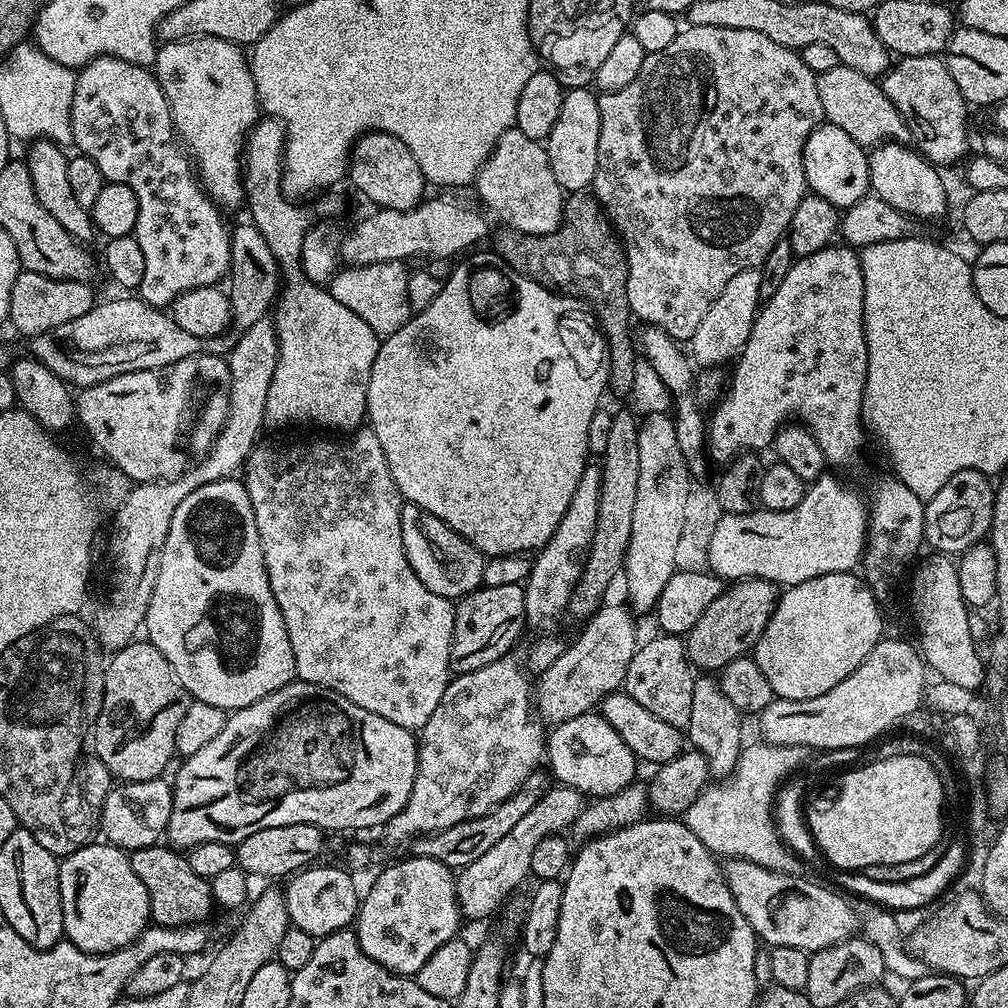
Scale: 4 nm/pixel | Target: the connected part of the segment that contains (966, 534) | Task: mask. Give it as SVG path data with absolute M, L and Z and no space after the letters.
M958 470L958 474L954 474L954 478L950 478L950 482L924 505L927 547L940 554L963 554L967 548L973 548L988 535L993 506L993 481L978 470Z

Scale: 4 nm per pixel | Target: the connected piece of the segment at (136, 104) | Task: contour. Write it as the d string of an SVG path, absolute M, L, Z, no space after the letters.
M99 56L92 60L76 72L70 126L75 151L89 156L94 166L102 170L105 181L130 186L138 198L138 222L134 235L146 258L146 274L142 274L139 299L152 308L164 310L186 290L219 285L232 267L232 234L229 225L224 225L220 217L221 209L204 191L189 153L174 135L168 100L155 75L145 65L131 64L122 58Z

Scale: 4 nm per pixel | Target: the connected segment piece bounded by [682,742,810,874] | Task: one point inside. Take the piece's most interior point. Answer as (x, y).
(734, 818)

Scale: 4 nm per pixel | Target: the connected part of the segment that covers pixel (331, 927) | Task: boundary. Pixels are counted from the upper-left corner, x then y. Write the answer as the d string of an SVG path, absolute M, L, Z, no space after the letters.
M309 866L295 873L290 880L292 885L283 889L291 927L306 930L306 934L317 938L351 929L356 914L360 911L362 899L361 893L356 893L356 884L352 881L353 873L344 866L316 867L320 866Z

